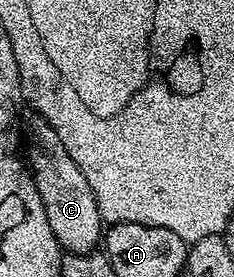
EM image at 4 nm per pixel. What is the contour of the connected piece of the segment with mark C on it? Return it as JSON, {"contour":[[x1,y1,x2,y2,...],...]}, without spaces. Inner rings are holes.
{"contour":[[39,116,30,119,27,165,35,180,35,188,39,188,39,200,45,205,47,224,51,224,51,232,55,232,55,240,62,251,71,254,96,251,103,238,103,216,97,207,95,192,91,192,87,176,79,172,79,164,75,164,67,148,63,148,59,132]]}

